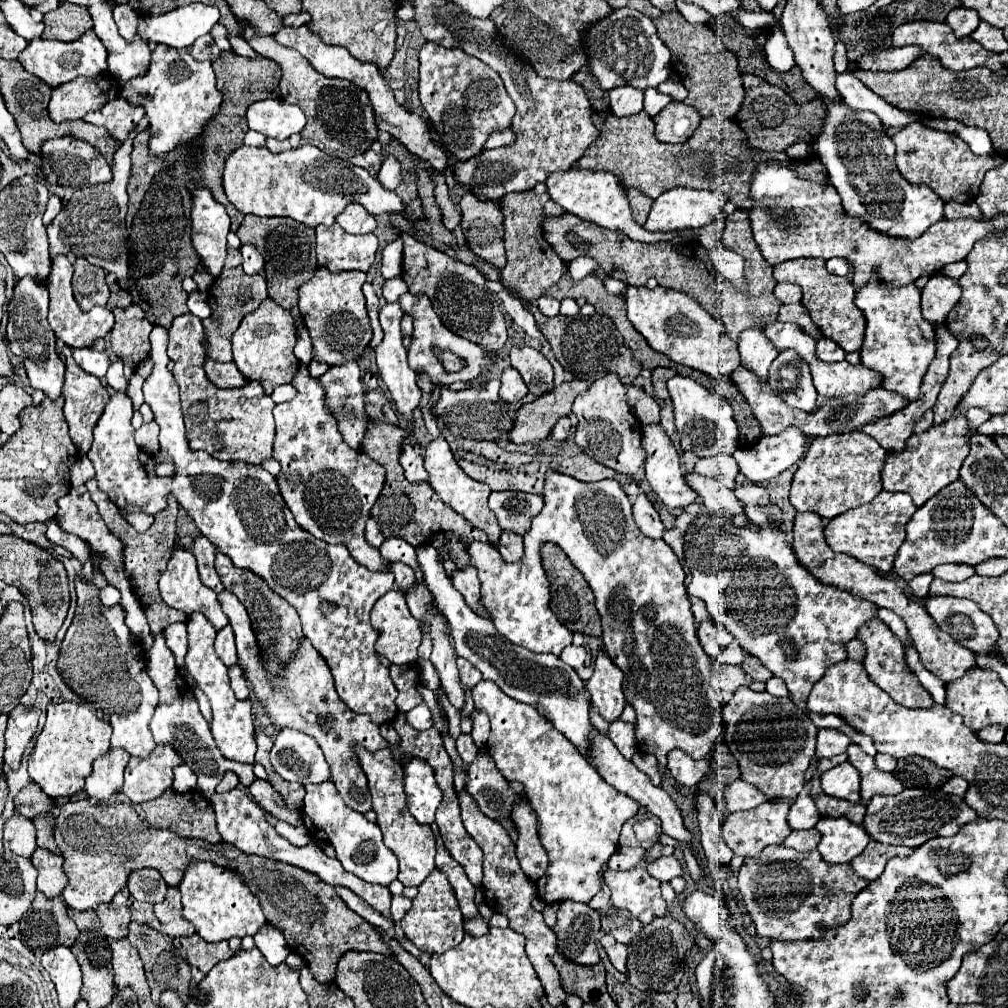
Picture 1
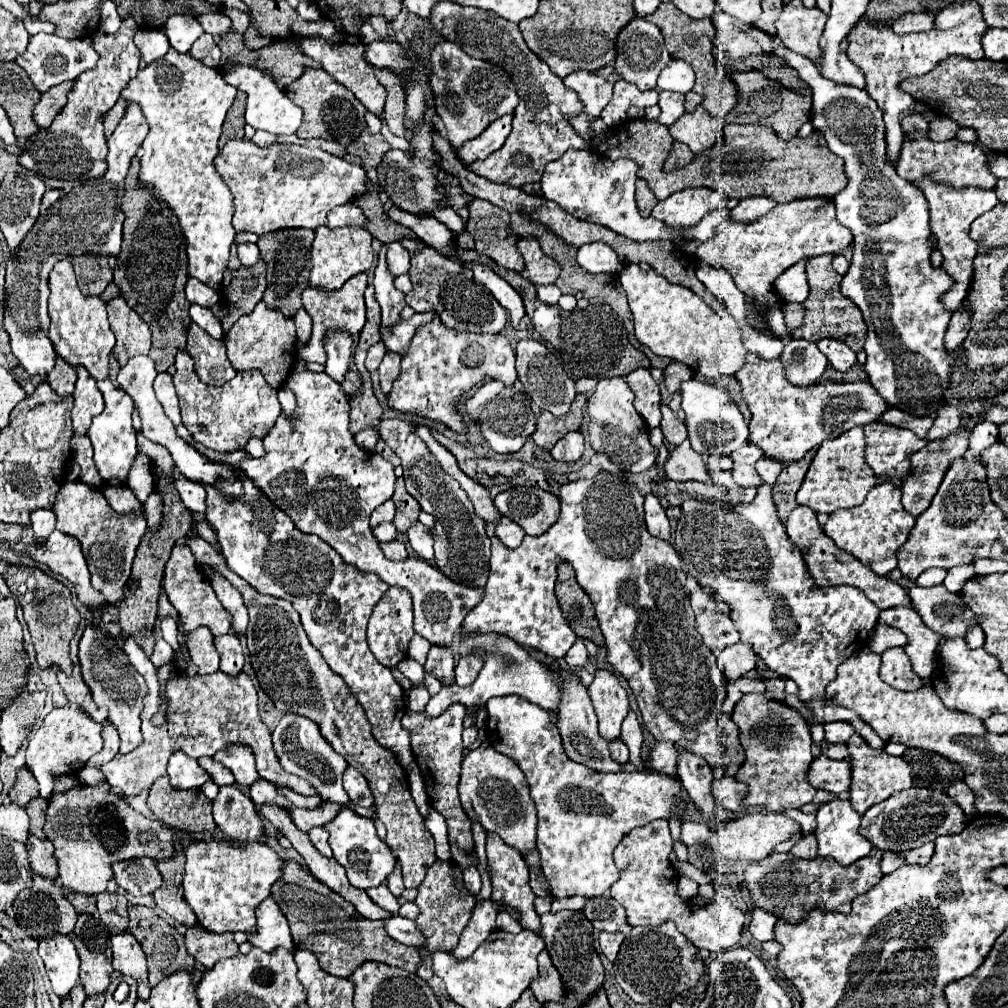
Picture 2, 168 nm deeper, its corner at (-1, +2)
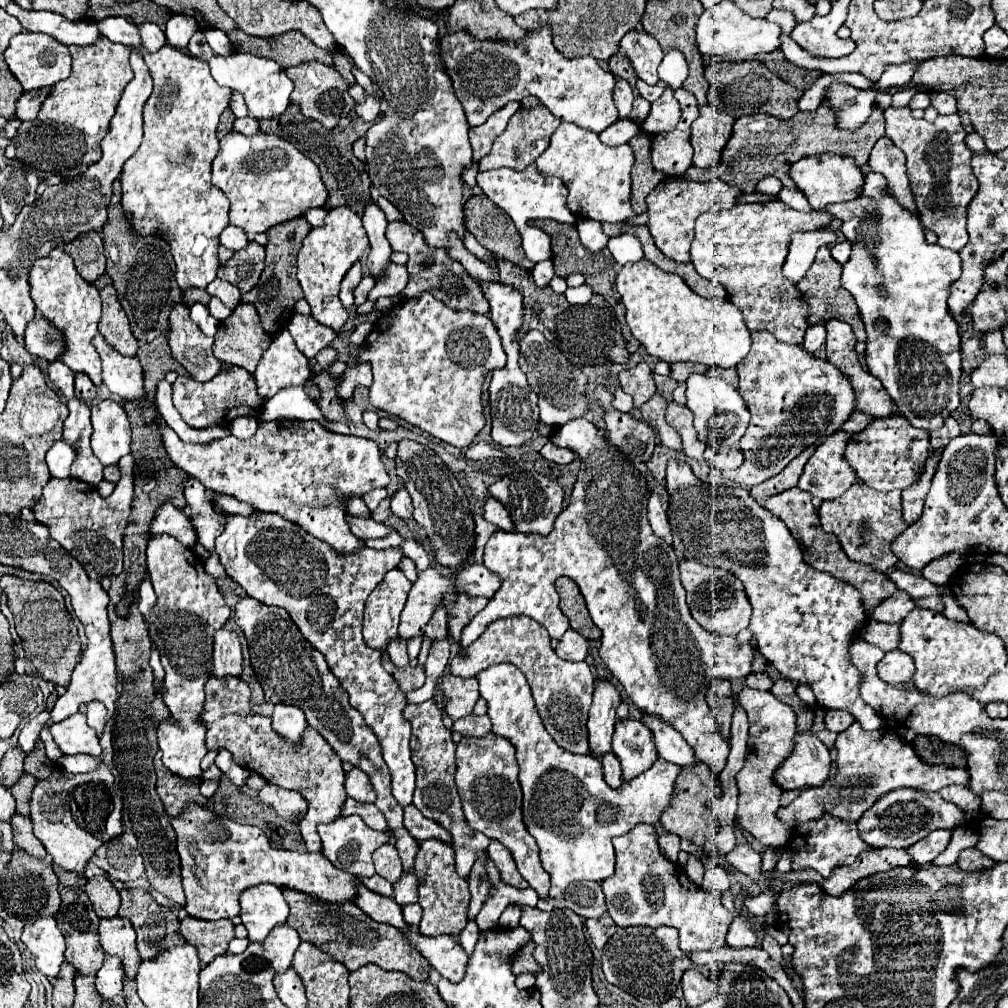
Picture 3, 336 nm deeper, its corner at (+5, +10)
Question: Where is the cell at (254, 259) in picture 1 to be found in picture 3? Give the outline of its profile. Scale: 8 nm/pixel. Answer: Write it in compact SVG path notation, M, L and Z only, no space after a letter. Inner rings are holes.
M228 225L228 227L222 231L222 235L220 235L220 243L222 243L226 249L230 249L230 251L240 251L240 249L246 247L248 237L246 237L246 233L242 233L242 229L238 229L238 227L234 227L234 225Z

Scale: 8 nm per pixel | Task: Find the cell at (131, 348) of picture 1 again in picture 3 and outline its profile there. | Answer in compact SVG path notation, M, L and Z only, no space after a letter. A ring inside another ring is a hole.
M106 285L100 291L100 297L102 297L102 317L98 321L100 333L122 355L136 355L138 343L130 331L128 317L118 303L116 289L112 285Z

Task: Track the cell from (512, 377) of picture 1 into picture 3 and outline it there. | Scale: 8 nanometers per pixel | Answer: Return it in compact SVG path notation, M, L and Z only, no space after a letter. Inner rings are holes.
M422 293L418 299L404 299L392 305L386 317L374 323L372 333L358 349L356 361L372 365L374 381L370 385L370 405L374 409L400 417L408 425L418 427L452 447L466 449L486 423L481 402L482 383L490 371L506 365L506 353L488 315L454 311L436 301L430 293Z

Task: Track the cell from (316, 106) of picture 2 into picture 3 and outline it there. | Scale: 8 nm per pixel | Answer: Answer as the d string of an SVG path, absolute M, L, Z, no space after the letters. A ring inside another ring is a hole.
M304 63L288 67L286 73L294 81L294 91L290 97L292 103L300 105L306 117L320 121L326 129L334 129L340 123L340 119L344 119L354 107L354 99L348 93L348 83L334 67L328 67L324 63Z

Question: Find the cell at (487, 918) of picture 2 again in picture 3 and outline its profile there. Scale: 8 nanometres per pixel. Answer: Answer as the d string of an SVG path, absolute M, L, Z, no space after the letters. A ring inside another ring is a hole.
M410 927L404 931L404 937L410 939L410 943L424 953L424 957L430 961L430 965L450 983L462 981L468 965L468 955L462 949L462 945L450 937L450 935L440 935L440 937L426 937L418 931L418 927Z

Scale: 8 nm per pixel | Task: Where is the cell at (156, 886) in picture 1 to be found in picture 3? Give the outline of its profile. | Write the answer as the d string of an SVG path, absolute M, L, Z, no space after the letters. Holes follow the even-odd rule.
M124 829L122 835L114 837L114 841L100 845L100 849L94 851L94 857L90 861L98 865L102 871L106 871L110 879L134 881L140 875L144 875L138 841L134 833L128 829Z

